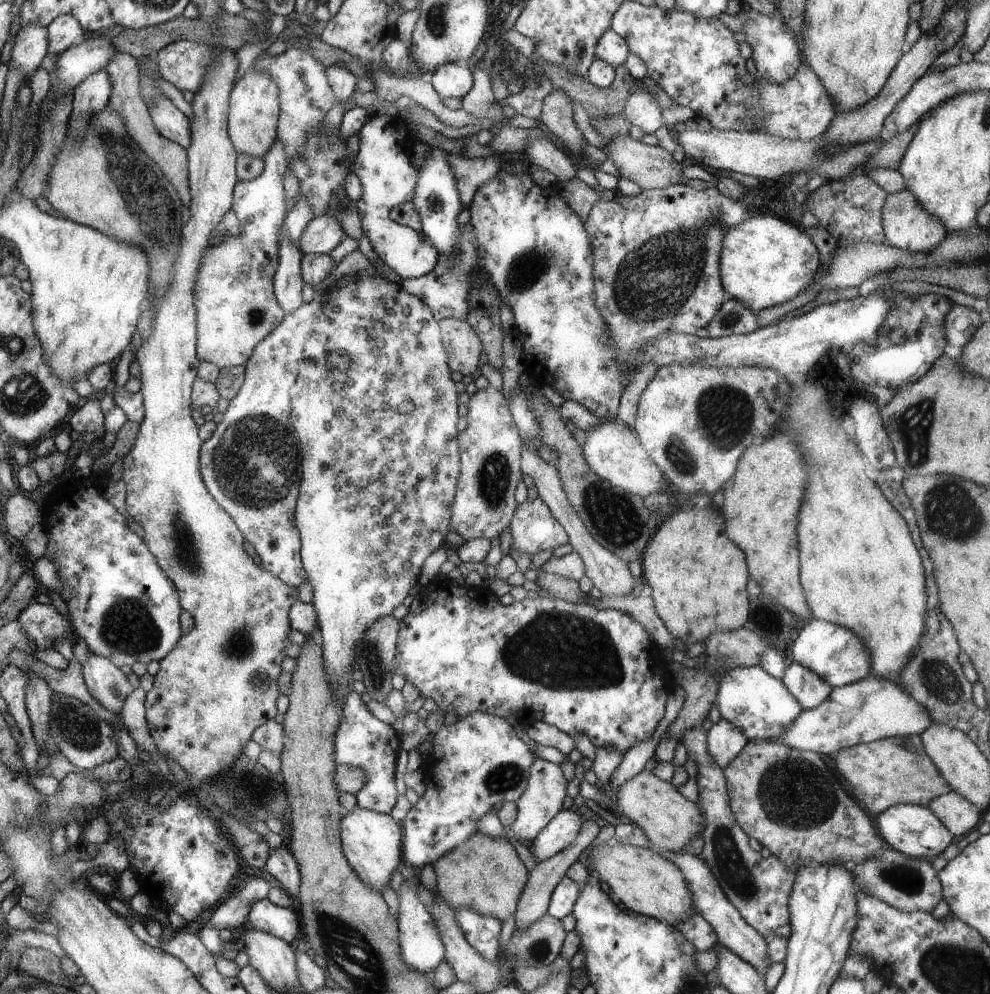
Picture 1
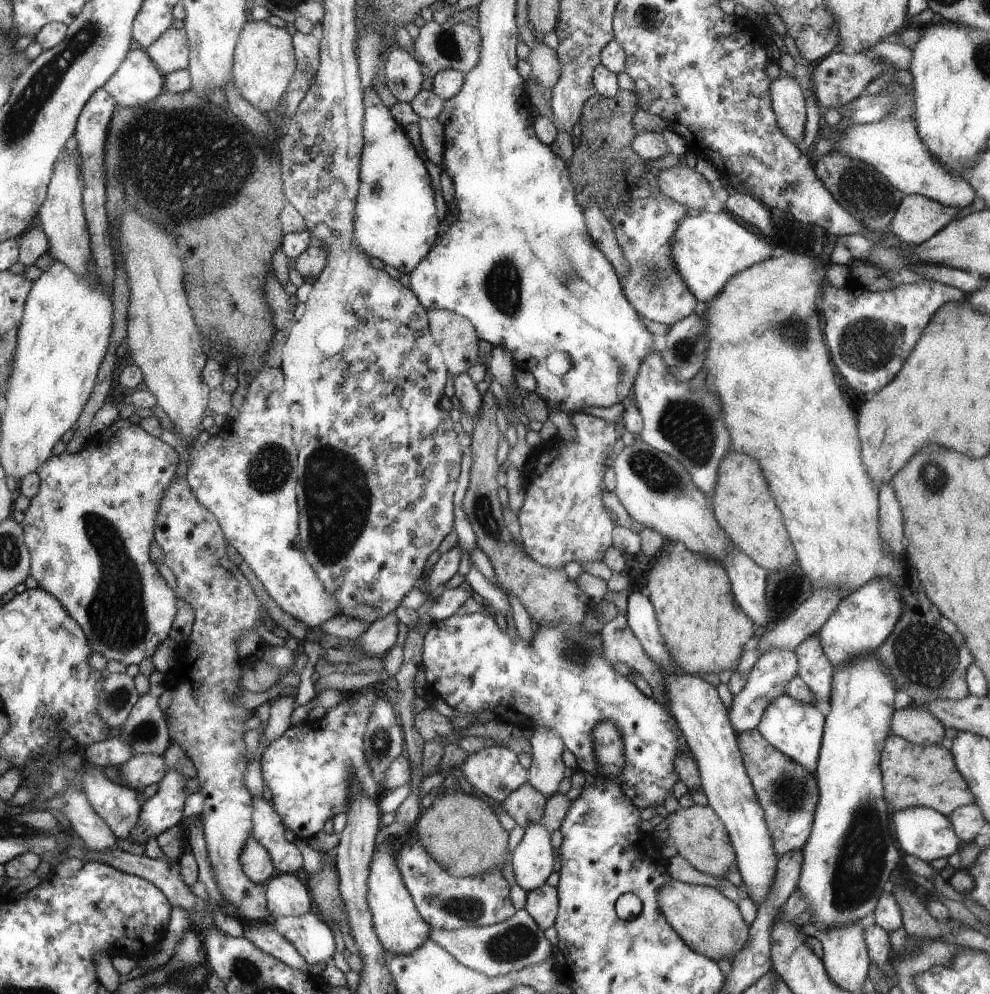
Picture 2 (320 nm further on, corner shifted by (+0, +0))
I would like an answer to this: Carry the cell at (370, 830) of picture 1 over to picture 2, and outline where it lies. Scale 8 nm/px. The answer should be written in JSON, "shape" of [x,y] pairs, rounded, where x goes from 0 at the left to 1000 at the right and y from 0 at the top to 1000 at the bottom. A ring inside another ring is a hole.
{"shape":[[[382,845],[380,859],[375,867],[375,881],[372,887],[373,913],[377,922],[378,935],[392,959],[399,961],[413,961],[424,955],[434,942],[434,930],[429,922],[423,919],[407,880],[404,879],[402,868],[397,856],[389,847]]]}

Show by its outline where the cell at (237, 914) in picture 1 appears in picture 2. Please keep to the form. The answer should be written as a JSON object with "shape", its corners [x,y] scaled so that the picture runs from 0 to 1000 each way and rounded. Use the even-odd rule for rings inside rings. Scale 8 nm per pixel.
{"shape":[[[255,839],[249,843],[241,866],[246,879],[260,890],[267,890],[277,881],[277,870],[272,855]]]}

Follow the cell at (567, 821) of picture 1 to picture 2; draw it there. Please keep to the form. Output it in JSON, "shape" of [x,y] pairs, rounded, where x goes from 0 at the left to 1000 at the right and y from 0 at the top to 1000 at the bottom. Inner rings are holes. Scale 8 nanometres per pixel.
{"shape":[[[535,830],[516,857],[515,869],[518,871],[520,888],[531,897],[545,894],[560,877],[560,851],[556,847],[556,836],[547,830]]]}

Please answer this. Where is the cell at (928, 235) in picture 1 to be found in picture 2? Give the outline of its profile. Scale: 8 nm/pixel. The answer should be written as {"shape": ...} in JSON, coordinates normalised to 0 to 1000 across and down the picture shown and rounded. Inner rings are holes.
{"shape":[[[914,196],[900,221],[902,238],[920,245],[931,245],[947,235],[970,210],[955,208],[931,196]]]}

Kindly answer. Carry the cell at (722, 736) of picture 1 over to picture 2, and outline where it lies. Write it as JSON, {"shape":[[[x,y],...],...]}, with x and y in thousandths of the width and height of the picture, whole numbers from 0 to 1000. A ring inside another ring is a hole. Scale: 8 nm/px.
{"shape":[[[778,653],[767,660],[757,676],[752,692],[743,700],[740,700],[739,709],[735,712],[738,729],[745,738],[765,732],[775,715],[776,709],[783,702],[794,699],[794,691],[806,678],[806,673],[807,664],[803,654]]]}

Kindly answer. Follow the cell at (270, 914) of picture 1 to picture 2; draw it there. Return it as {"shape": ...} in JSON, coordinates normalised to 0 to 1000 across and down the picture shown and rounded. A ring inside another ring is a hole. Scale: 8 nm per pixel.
{"shape":[[[311,916],[302,923],[276,922],[273,928],[295,949],[311,971],[325,968],[337,970],[336,962],[339,960],[337,940],[331,934],[331,930],[323,926],[319,920]]]}

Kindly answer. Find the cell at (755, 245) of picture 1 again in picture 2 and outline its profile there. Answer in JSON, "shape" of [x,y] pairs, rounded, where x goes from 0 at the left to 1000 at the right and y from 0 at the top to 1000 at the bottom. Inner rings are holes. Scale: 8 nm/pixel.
{"shape":[[[730,211],[726,214],[708,212],[704,217],[691,218],[678,243],[678,261],[683,272],[707,307],[724,299],[737,279],[774,262],[780,254],[776,239],[758,233],[758,229],[754,229],[749,222],[745,223],[737,213]]]}

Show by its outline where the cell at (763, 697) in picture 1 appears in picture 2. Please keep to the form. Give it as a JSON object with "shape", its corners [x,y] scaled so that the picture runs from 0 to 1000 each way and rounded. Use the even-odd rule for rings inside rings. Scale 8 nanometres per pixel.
{"shape":[[[796,699],[783,702],[772,717],[764,733],[781,752],[791,756],[796,763],[808,768],[818,779],[826,773],[827,755],[830,753],[834,720],[825,711],[815,709]]]}

